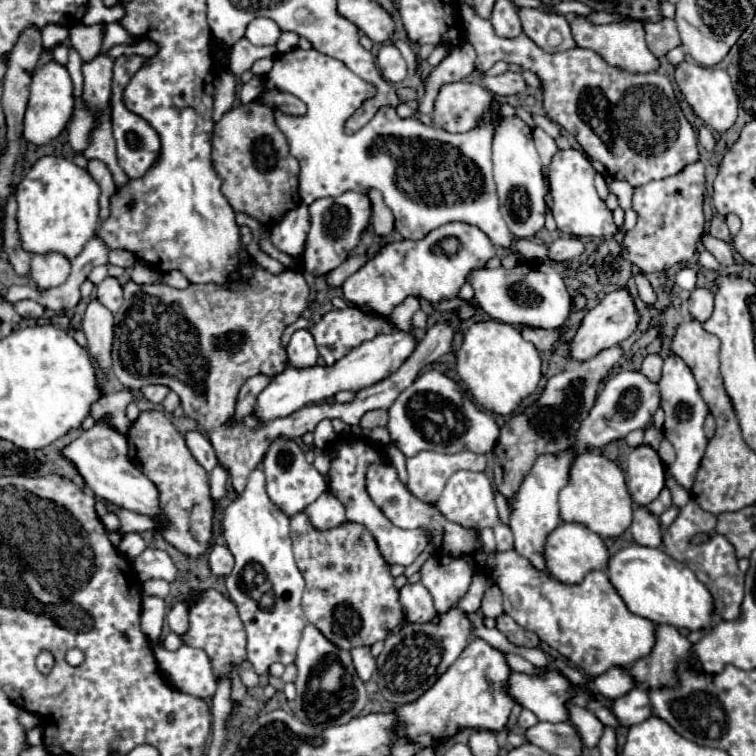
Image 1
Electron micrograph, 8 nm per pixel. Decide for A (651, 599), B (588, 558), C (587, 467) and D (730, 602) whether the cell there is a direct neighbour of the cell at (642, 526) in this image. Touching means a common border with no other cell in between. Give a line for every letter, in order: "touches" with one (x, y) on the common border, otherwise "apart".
A: touches (644, 545)
B: apart
C: touches (631, 518)
D: touches (661, 538)

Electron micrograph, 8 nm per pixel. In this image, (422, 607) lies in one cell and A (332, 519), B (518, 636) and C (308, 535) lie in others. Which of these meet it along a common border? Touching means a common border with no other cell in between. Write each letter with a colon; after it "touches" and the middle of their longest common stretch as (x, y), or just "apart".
A: apart
B: apart
C: touches (401, 604)

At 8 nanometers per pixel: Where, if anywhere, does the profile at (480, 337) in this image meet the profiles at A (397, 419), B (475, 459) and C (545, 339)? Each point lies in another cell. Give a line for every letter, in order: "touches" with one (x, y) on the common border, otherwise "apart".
A: touches (475, 402)
B: apart
C: touches (529, 341)

